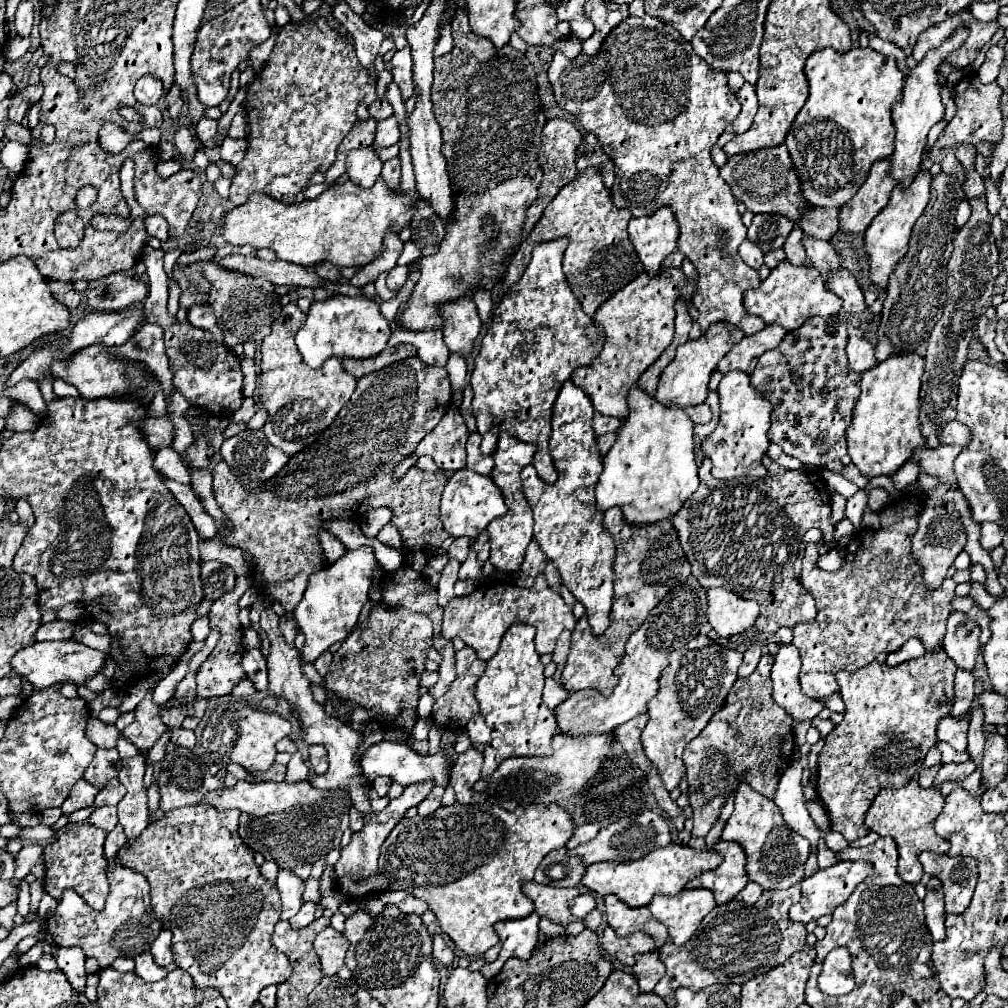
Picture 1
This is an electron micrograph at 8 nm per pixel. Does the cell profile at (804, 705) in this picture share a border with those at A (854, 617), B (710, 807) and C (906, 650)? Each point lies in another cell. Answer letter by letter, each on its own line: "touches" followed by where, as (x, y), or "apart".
A: touches (798, 675)
B: touches (772, 692)
C: apart

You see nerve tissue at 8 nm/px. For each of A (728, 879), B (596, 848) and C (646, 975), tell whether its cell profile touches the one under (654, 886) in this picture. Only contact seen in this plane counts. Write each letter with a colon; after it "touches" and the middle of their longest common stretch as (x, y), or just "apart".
A: touches (707, 870)
B: touches (630, 859)
C: apart

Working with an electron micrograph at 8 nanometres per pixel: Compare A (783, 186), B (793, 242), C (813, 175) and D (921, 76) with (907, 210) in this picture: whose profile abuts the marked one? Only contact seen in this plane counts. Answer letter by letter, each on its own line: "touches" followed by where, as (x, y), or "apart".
A: apart
B: apart
C: apart
D: touches (911, 183)

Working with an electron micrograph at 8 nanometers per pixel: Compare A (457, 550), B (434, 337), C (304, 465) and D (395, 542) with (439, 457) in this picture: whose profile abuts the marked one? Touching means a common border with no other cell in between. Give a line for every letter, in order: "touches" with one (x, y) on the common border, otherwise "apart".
A: apart
B: apart
C: touches (415, 449)
D: apart

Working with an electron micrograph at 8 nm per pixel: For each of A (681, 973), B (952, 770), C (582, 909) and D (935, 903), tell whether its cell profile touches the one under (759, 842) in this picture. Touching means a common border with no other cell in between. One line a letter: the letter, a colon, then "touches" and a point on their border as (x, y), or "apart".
A: touches (781, 889)
B: apart
C: apart
D: apart

